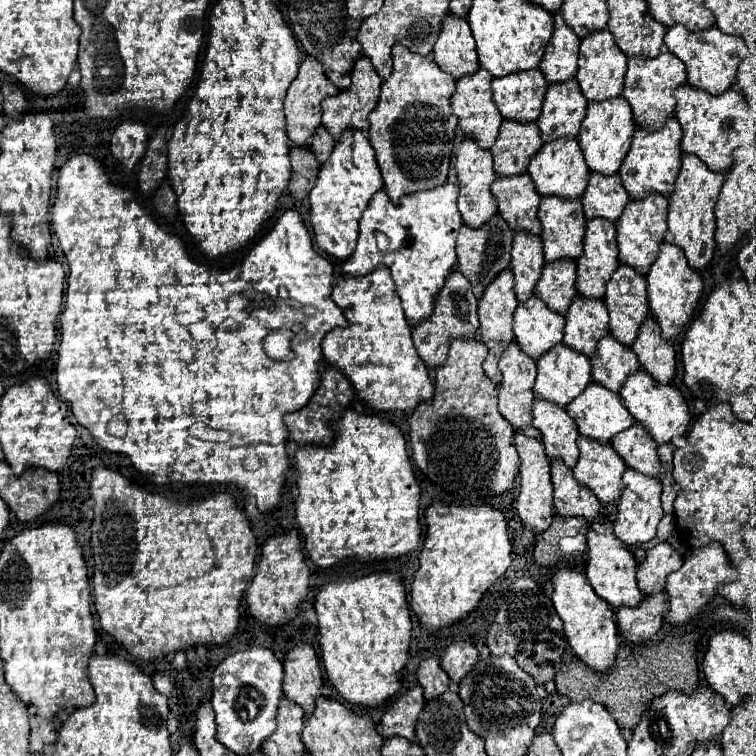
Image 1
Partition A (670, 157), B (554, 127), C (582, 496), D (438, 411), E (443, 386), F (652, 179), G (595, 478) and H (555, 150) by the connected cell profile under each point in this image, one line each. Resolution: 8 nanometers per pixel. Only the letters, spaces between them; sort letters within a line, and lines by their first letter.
A F
B
C
D E
G
H

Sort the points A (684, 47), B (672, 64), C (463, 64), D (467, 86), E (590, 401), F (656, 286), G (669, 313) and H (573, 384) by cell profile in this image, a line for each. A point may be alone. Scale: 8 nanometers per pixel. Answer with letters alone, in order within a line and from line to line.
A
B
C
D
E
F G
H

